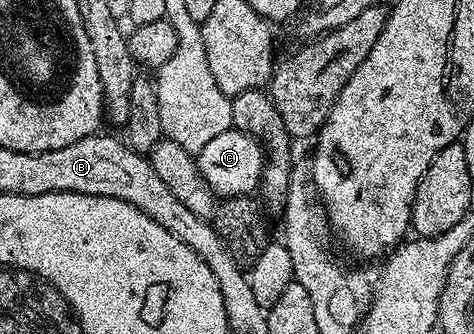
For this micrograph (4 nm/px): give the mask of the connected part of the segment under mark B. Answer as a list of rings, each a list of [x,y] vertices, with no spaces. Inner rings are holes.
[[[95,133],[86,139],[72,143],[57,151],[42,152],[42,156],[52,161],[52,169],[60,169],[60,193],[98,194],[100,197],[120,198],[138,206],[160,225],[178,235],[210,267],[214,277],[222,277],[226,291],[236,289],[236,277],[245,276],[239,261],[229,252],[227,246],[211,222],[187,210],[183,203],[171,194],[154,167],[141,153],[130,148],[123,140]]]

